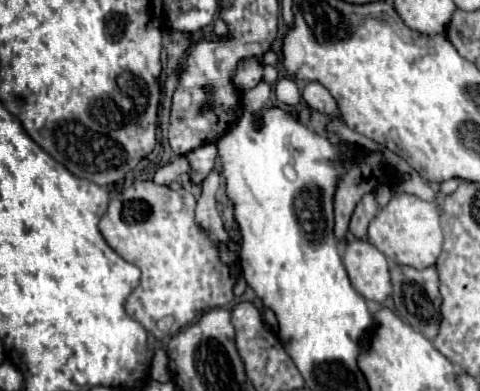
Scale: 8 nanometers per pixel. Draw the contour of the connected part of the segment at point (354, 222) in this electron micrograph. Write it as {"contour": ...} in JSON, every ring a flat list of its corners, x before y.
{"contour":[[367,192,361,202,357,204,355,208,355,214,351,218,351,224,349,224,349,232,357,238,365,238,367,234,367,226,369,222,375,218,375,214,379,212,379,204,375,200,375,196,371,192]]}

